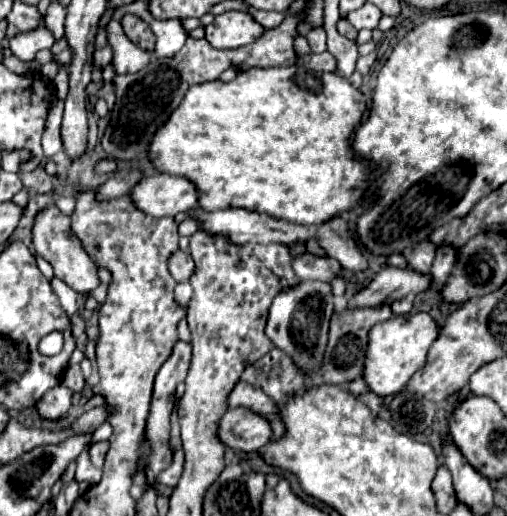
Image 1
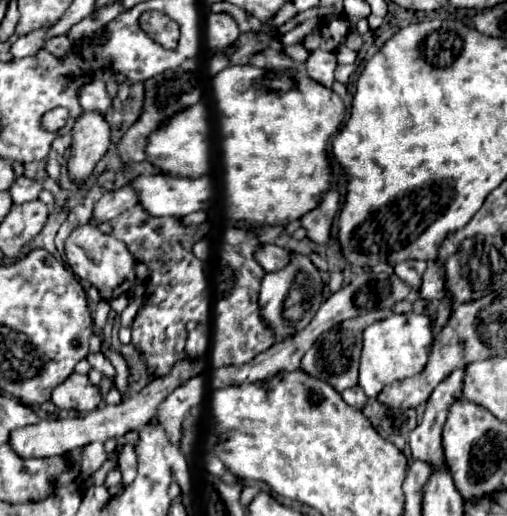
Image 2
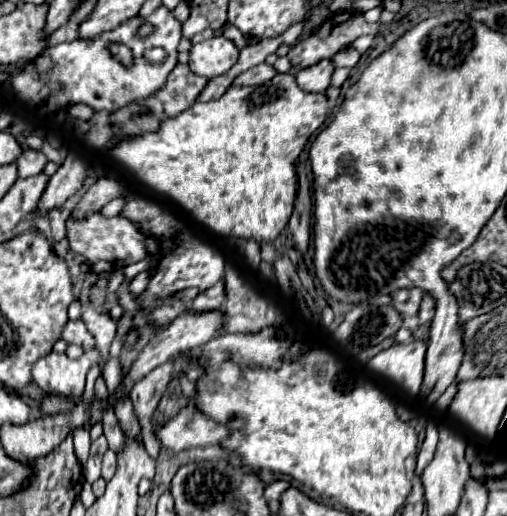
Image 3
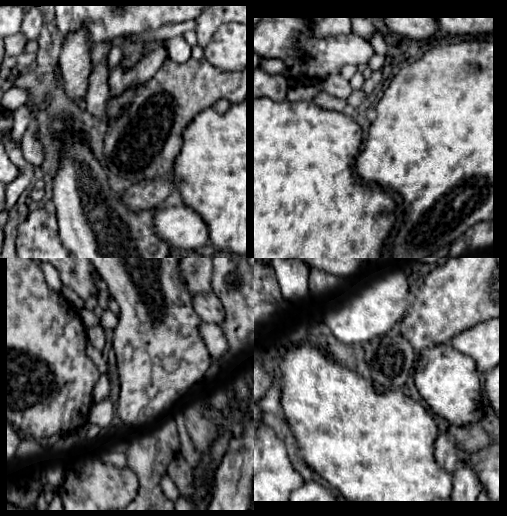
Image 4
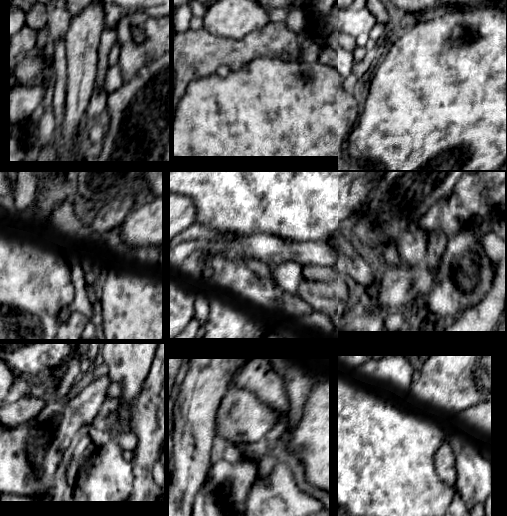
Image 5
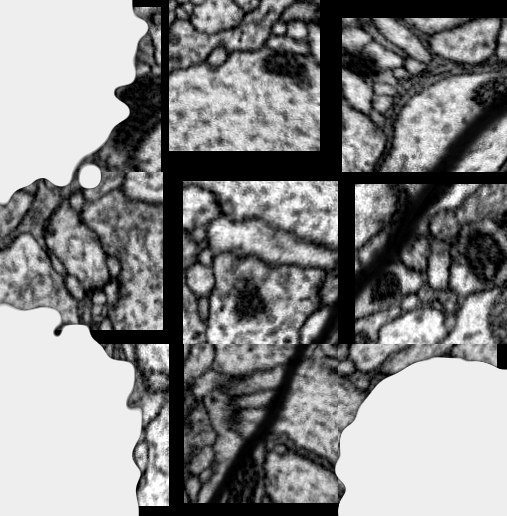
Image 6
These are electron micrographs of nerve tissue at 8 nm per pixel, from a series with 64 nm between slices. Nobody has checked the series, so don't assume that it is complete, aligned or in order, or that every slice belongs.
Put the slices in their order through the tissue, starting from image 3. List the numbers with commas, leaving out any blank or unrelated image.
3, 2, 6, 1, 5, 4

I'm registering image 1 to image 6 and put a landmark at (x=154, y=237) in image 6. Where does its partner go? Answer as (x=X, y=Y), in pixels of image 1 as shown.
(x=153, y=246)

